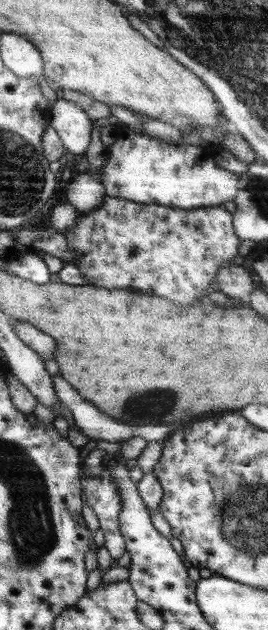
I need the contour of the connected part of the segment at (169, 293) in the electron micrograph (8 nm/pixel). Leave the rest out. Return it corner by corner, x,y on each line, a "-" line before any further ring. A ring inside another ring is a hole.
118,197
102,200
102,206
94,212
84,212
78,216
76,229
65,236
75,257
72,263
88,277
88,284
108,290
114,288
132,288
148,294
162,294
178,304
192,304
196,298
210,289
210,282
216,280
222,264
230,265
232,258
238,254
238,234
234,231
233,214
220,207
200,207
182,210
180,207
147,205
127,201

